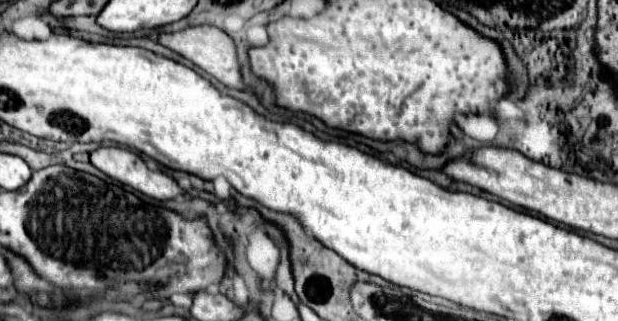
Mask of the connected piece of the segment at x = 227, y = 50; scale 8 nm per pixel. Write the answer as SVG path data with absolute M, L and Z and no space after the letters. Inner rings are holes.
M201 25L201 27L187 27L183 31L177 33L161 33L159 35L159 43L169 47L171 51L183 55L185 59L189 59L191 63L195 63L197 67L201 67L203 71L207 71L211 77L215 77L219 83L223 83L229 89L237 89L237 91L247 91L249 87L243 81L241 75L241 65L237 61L237 49L235 49L235 41L221 29L217 27L209 27L209 25Z

